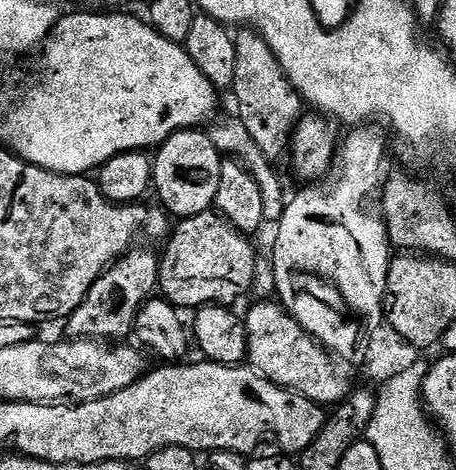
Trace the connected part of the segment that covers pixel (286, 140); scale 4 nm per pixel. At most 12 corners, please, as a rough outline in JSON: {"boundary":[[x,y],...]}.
{"boundary":[[258,31],[234,37],[235,113],[272,163],[302,99]]}

